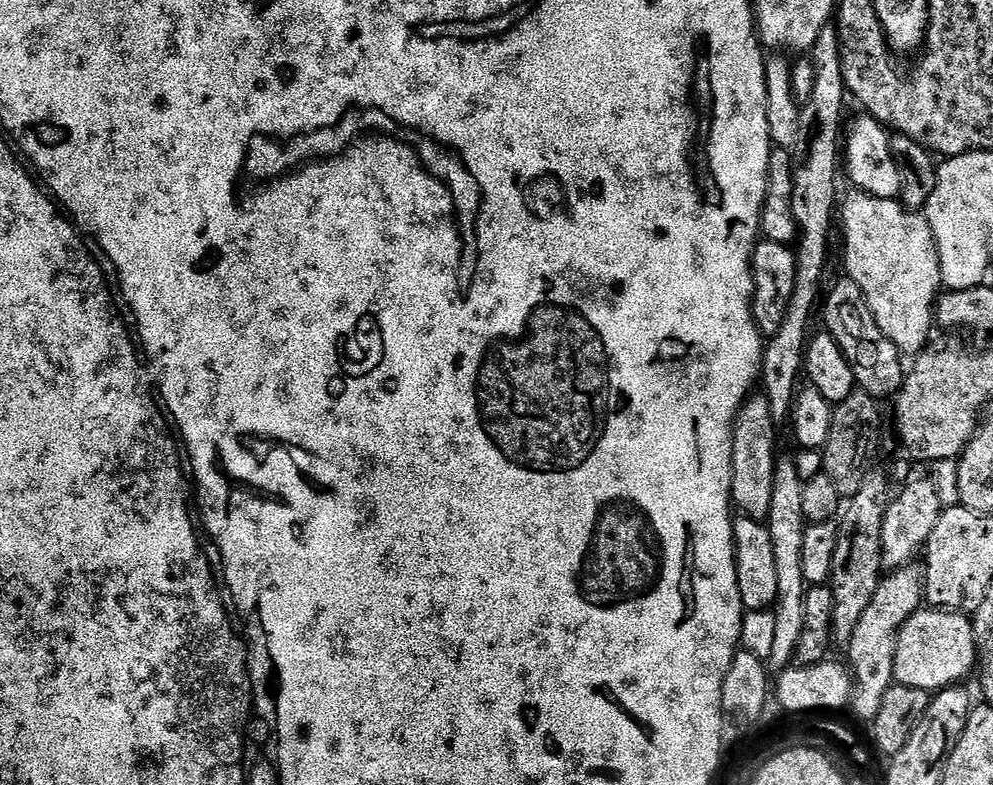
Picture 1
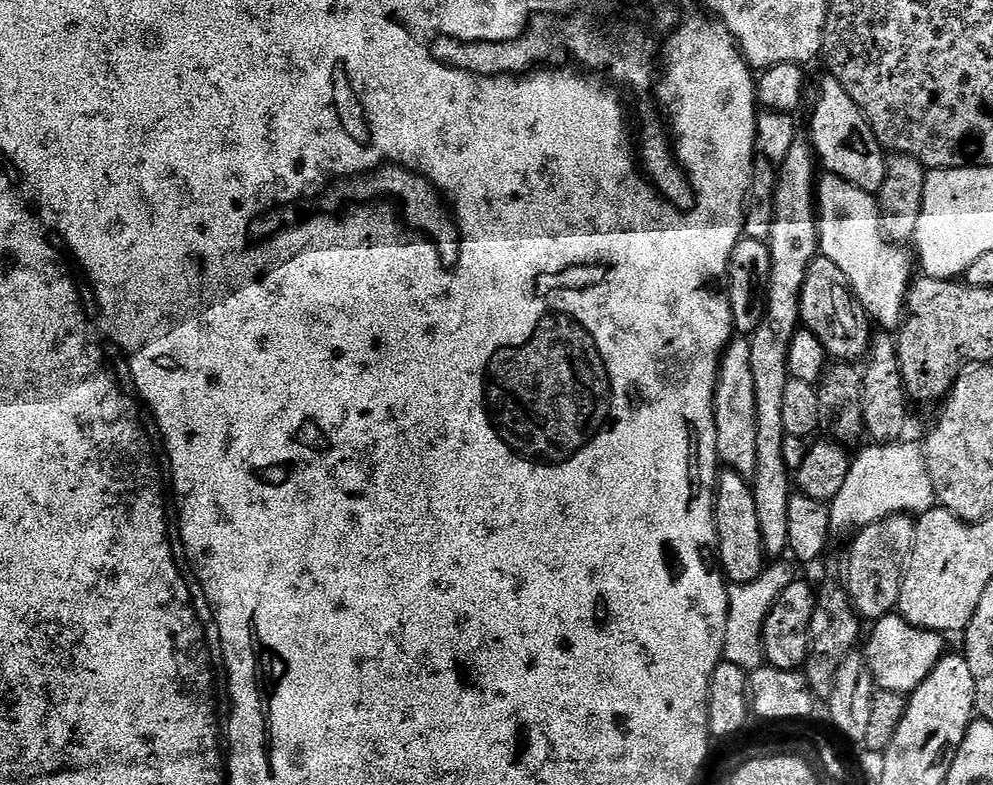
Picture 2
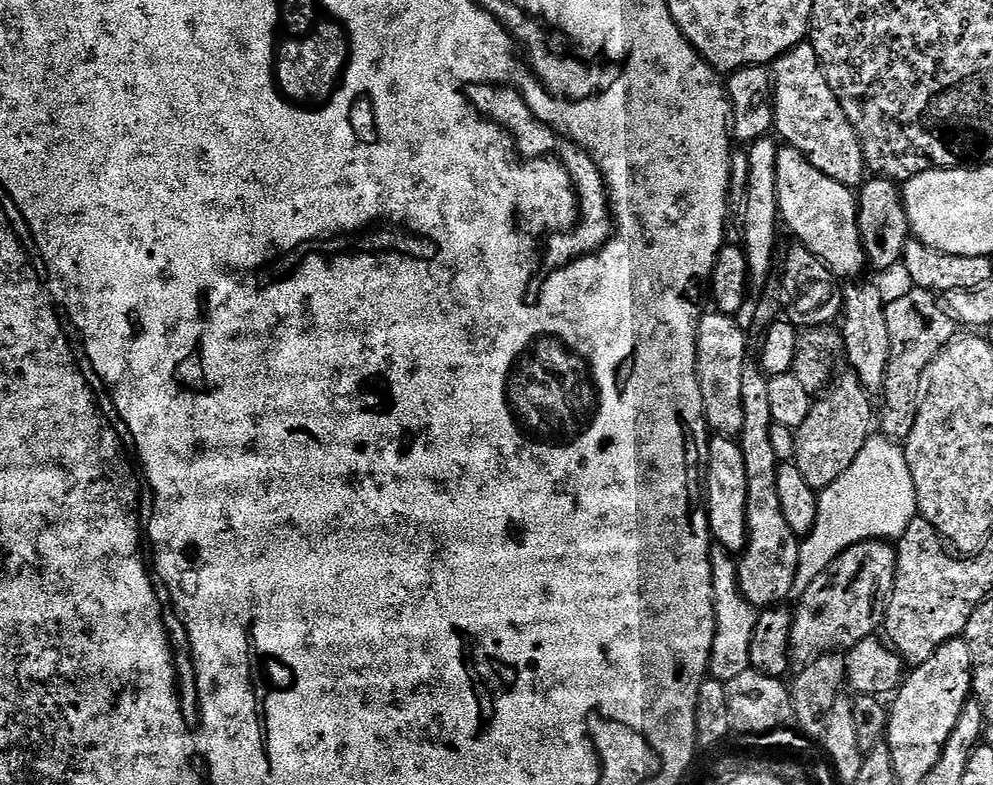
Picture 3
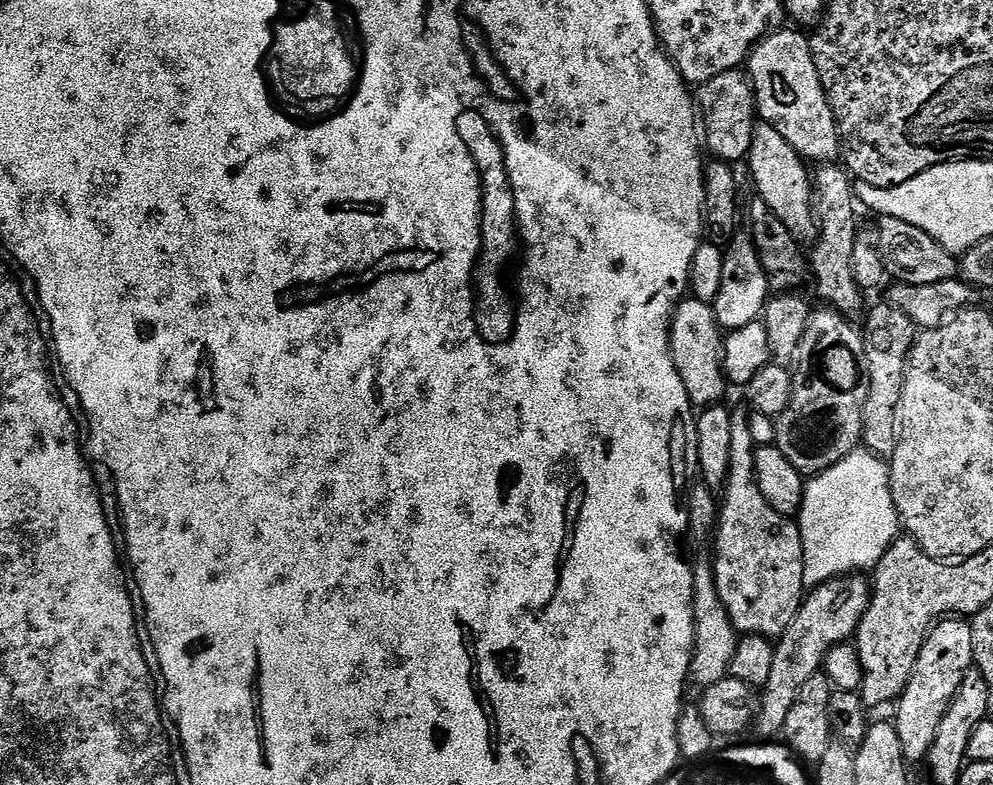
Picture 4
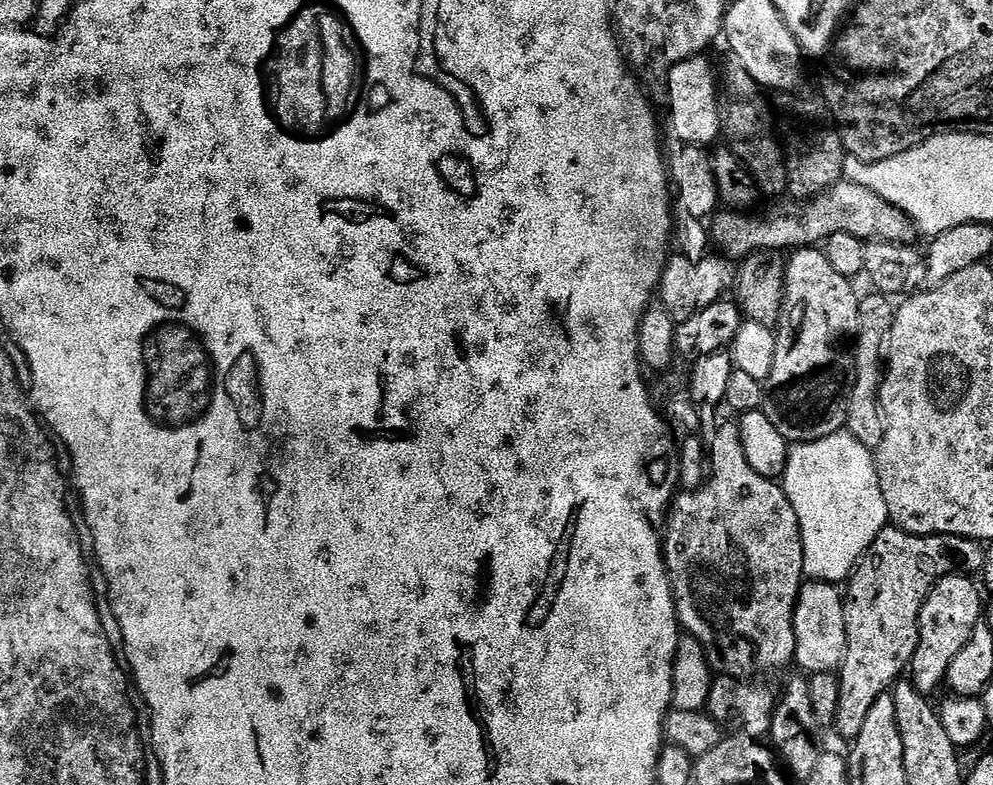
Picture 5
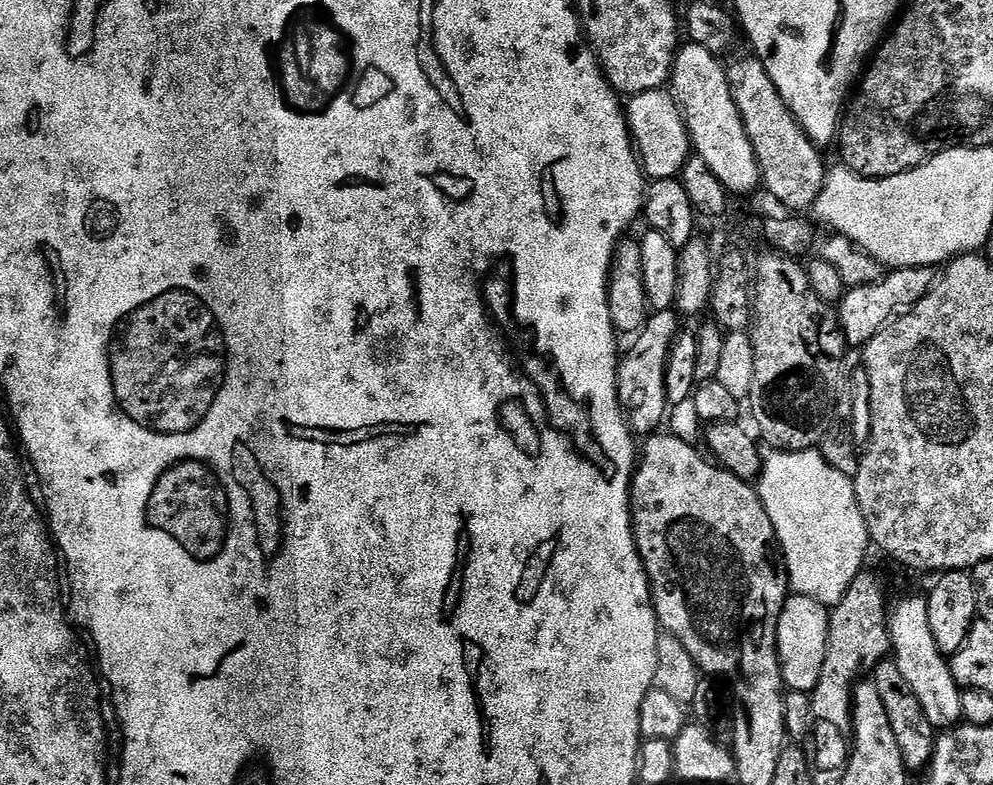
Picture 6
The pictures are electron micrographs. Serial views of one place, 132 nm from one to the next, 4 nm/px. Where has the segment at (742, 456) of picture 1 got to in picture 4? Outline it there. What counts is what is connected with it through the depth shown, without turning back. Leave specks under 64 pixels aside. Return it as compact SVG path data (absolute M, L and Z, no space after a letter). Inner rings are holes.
M699 298L681 300L670 321L668 345L672 347L672 361L693 405L719 405L730 384L726 379L726 364L722 359L726 352L726 340L713 312L713 305Z

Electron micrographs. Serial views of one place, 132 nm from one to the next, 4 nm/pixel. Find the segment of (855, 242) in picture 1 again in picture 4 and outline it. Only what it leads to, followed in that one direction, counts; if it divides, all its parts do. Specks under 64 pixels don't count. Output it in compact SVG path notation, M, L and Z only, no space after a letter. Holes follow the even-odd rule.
M757 123L746 157L747 164L752 171L752 180L760 191L757 192L759 199L764 200L774 214L778 214L778 218L792 231L793 236L811 237L814 232L814 195L809 165L796 153L794 146L790 146L790 142L778 134L773 124Z

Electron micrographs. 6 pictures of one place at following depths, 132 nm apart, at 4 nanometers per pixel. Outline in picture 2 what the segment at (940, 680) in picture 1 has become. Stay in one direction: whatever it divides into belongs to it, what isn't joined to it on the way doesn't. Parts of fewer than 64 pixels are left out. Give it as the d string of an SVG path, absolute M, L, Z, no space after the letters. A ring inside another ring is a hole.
M899 614L883 616L871 625L872 633L867 633L866 659L868 668L883 691L911 694L916 687L932 673L934 666L946 655L945 637L925 628L915 628Z

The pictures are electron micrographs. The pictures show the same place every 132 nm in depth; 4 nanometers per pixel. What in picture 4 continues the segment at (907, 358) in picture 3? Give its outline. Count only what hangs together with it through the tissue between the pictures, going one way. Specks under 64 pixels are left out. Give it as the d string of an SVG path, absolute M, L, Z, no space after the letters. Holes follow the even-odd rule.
M883 302L883 304L874 307L866 320L865 328L862 328L864 360L868 370L868 388L866 402L863 403L863 434L861 439L867 451L875 453L877 457L885 462L891 461L894 454L894 446L896 445L894 414L897 410L901 386L904 384L908 355L915 343L915 337L916 325L911 318L889 302Z

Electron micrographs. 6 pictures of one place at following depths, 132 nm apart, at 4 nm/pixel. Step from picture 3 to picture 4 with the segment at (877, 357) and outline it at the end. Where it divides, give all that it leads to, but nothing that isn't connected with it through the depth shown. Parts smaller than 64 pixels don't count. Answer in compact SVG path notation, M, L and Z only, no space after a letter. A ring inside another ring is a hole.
M824 164L813 175L814 214L816 217L816 239L808 260L812 276L816 278L819 296L842 314L852 314L862 302L863 291L857 286L852 268L856 233L856 207L854 186L849 173L839 165Z

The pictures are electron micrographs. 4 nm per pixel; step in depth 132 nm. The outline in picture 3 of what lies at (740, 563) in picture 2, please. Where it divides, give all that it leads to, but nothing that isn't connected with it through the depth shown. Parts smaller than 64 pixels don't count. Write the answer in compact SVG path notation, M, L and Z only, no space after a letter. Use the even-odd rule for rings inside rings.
M713 435L708 442L706 467L702 472L702 488L706 493L708 531L717 545L724 547L729 554L743 553L748 544L748 479L746 478L746 458L740 449L739 439L730 436Z

